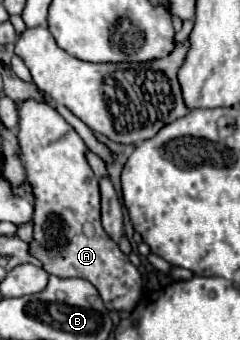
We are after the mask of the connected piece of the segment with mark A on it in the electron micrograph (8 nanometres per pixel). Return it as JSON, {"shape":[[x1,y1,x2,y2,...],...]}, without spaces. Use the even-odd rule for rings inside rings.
{"shape":[[28,99,20,105,18,115,22,163,34,195,34,237,28,245,30,255,38,259,38,243,42,239,46,253,40,263,46,273,88,279,98,289,108,309,132,311,142,295,144,279,142,273,130,263,128,255,118,249,118,243,114,243,100,225,98,179,84,159,84,141,64,121,64,117,46,103],[86,223,94,227,96,235,84,235]]}

